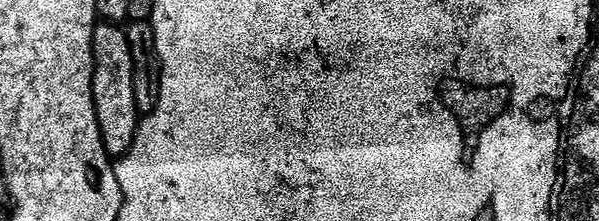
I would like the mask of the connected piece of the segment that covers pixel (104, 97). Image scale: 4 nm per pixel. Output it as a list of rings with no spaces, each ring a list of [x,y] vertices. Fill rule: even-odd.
[[[102,21],[94,28],[94,104],[98,114],[98,124],[106,151],[111,157],[121,157],[128,153],[132,141],[138,137],[140,112],[136,105],[136,85],[134,84],[134,62],[132,49],[128,45],[125,30],[114,21]]]

